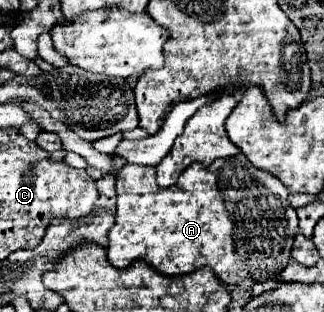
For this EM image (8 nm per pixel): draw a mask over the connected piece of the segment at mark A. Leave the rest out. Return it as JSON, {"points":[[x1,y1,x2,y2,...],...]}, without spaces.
{"points":[[38,105,22,107,44,131,58,133,64,143,66,151,82,155,88,165,100,169,102,173,116,175,116,193,118,193,118,211,116,223,108,231,108,261,118,267,126,269,132,265,134,259,148,261,158,273,168,277,188,275,200,267,210,267,216,277,220,277,226,285,242,285,242,283,262,283,270,277,284,271,290,261,290,251,294,243,294,235,298,231,298,217,296,211,288,203,288,189,270,173,252,167,242,153,230,159,218,159,210,167,200,167,194,163,182,171,176,185,164,189,156,183,154,167,140,167,140,165,124,165,120,169,114,167,110,155,96,151,88,141,74,135,74,131,66,129,62,123,50,117,50,113]]}

